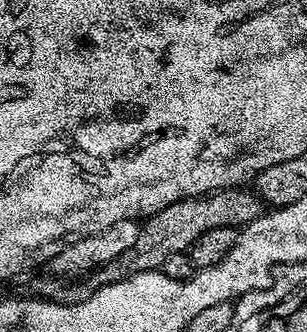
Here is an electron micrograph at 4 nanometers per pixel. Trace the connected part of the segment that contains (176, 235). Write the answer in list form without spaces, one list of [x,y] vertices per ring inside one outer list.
[[[227,187],[223,191],[210,191],[208,195],[194,195],[192,199],[175,201],[175,205],[167,205],[167,209],[157,211],[141,223],[139,237],[131,244],[131,249],[119,253],[115,261],[107,261],[97,271],[91,271],[84,277],[44,277],[33,283],[32,294],[42,299],[50,299],[56,303],[78,303],[91,293],[95,293],[103,285],[111,285],[115,281],[123,281],[135,273],[156,271],[175,253],[189,251],[193,243],[211,229],[234,227],[240,229],[263,214],[260,195],[241,187]]]

